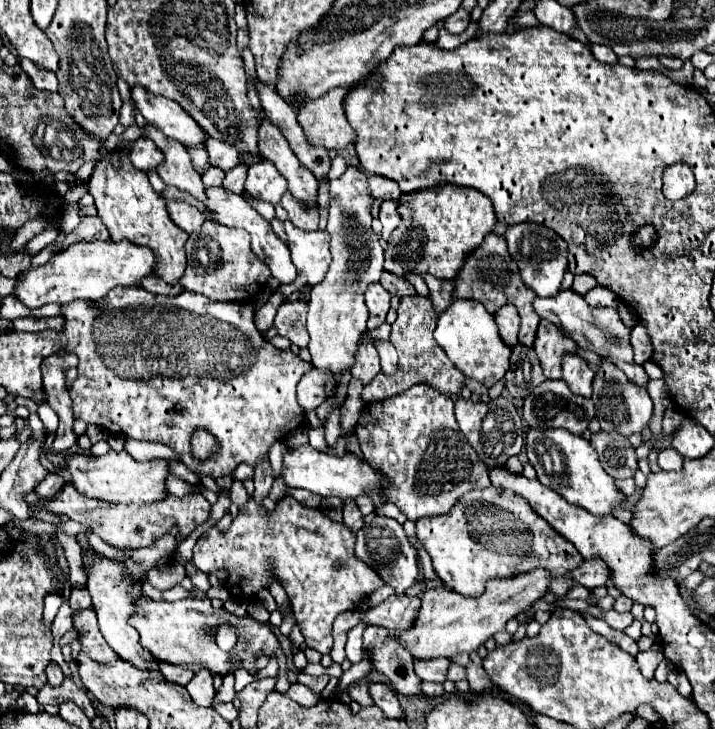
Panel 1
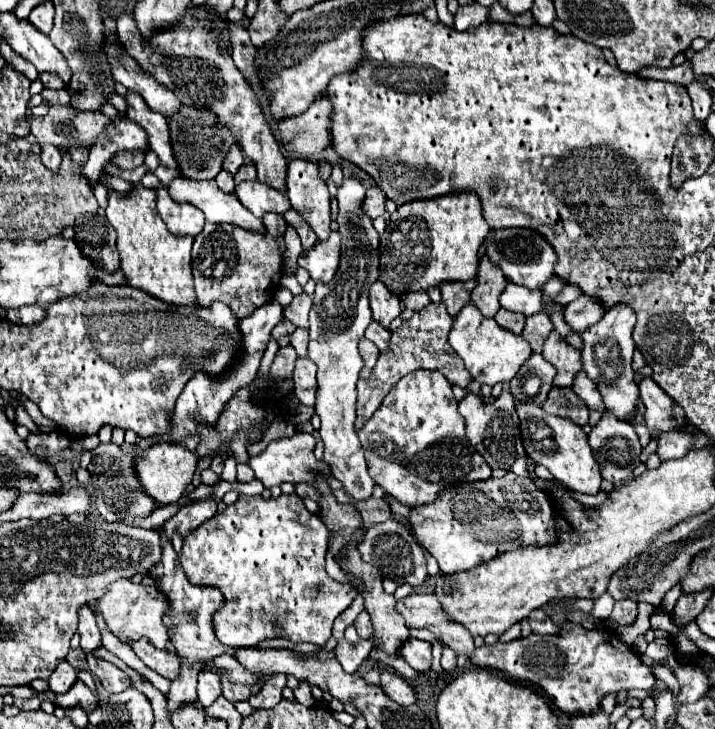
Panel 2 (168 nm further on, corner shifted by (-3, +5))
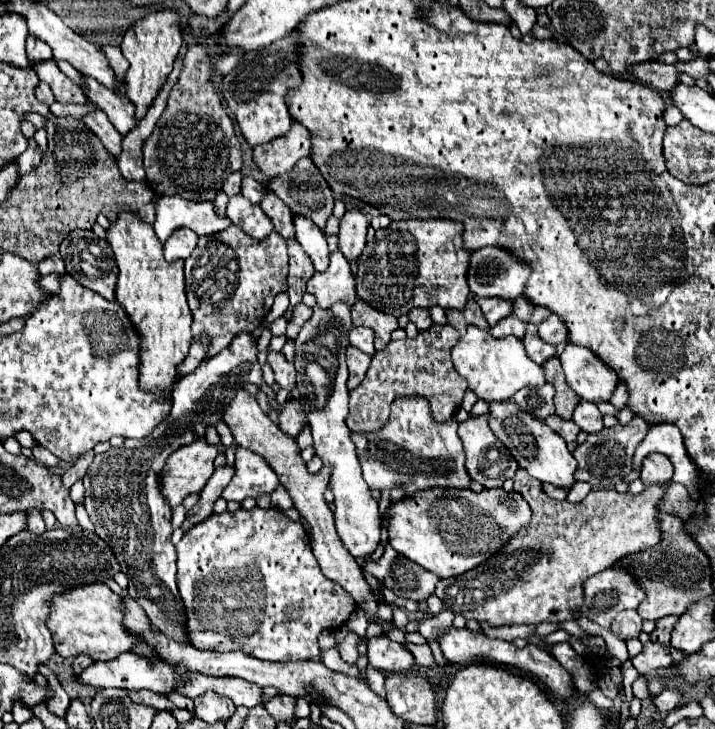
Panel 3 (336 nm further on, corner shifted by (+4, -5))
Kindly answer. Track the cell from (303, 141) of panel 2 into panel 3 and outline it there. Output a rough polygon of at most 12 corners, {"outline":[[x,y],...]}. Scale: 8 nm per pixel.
{"outline":[[293,122],[285,136],[255,146],[253,160],[267,178],[309,156],[309,130]]}

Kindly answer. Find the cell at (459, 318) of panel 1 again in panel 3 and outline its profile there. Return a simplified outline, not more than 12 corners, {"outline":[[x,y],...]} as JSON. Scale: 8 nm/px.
{"outline":[[469,326],[451,352],[481,400],[543,386],[519,338]]}

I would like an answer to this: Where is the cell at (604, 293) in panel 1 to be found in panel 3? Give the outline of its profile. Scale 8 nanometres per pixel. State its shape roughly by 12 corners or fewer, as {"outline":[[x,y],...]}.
{"outline":[[549,316],[537,326],[539,338],[549,344],[567,342],[559,318]]}

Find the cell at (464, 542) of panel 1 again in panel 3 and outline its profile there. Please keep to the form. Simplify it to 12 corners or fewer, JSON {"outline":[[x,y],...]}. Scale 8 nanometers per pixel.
{"outline":[[427,488],[389,504],[389,544],[439,578],[531,520],[517,492]]}

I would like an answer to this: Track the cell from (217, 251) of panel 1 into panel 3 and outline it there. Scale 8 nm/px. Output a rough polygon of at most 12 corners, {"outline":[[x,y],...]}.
{"outline":[[237,226],[185,260],[193,338],[217,356],[287,290],[287,242]]}

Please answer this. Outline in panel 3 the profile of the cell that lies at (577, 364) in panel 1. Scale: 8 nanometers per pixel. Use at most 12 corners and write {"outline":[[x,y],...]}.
{"outline":[[579,402],[573,422],[587,434],[603,430],[593,402]]}

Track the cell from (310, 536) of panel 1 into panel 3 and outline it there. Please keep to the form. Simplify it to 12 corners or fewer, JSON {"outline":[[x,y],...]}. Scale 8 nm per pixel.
{"outline":[[279,508],[177,544],[191,646],[315,660],[357,610]]}

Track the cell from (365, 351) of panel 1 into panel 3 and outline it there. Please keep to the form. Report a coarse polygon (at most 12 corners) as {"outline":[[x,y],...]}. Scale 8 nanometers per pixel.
{"outline":[[347,346],[347,388],[363,380],[371,356]]}

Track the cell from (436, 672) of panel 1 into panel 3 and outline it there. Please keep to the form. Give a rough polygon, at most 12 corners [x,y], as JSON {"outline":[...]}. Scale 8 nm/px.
{"outline":[[369,638],[369,664],[387,674],[407,672],[415,662],[403,644]]}

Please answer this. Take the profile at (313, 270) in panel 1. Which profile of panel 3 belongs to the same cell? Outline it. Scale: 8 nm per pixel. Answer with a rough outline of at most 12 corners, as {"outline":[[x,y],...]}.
{"outline":[[331,254],[327,272],[307,282],[321,308],[357,302],[351,264]]}

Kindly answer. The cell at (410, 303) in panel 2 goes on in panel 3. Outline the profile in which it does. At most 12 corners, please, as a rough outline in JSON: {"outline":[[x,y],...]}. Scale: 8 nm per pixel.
{"outline":[[411,310],[411,320],[419,330],[433,324],[427,310]]}

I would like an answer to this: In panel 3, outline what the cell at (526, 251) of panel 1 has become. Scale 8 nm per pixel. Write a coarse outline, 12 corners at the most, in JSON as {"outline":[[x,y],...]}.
{"outline":[[487,246],[471,254],[467,282],[479,298],[515,300],[527,266]]}

